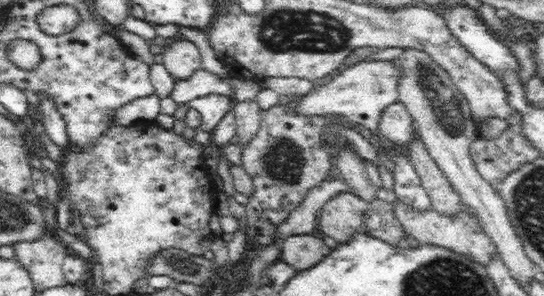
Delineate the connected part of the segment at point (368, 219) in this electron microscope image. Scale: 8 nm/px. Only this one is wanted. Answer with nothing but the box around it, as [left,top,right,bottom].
[319,192,406,246]

